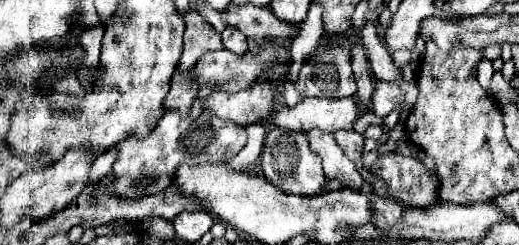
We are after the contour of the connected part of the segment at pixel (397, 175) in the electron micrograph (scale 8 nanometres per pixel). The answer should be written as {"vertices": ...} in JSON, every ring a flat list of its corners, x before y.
{"vertices":[[380,155,372,171,386,181,392,197,408,207,430,209,440,203,438,177,416,157]]}

